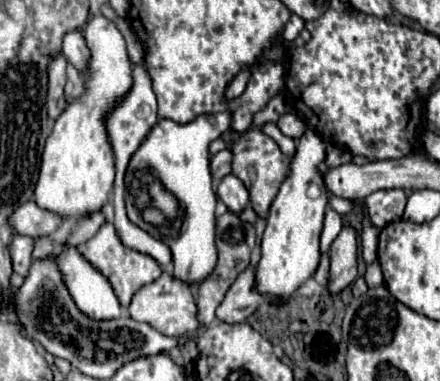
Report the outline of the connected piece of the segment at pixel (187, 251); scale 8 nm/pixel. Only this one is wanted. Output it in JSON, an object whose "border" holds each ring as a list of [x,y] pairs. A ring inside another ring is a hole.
{"border":[[[228,111],[200,115],[190,123],[176,123],[172,119],[158,119],[140,149],[130,157],[126,169],[126,211],[128,219],[166,243],[172,251],[174,277],[196,287],[204,277],[212,275],[216,267],[216,193],[212,189],[208,145],[230,127]],[[168,191],[178,201],[178,213],[172,221],[166,219],[154,205],[154,195]]]}

